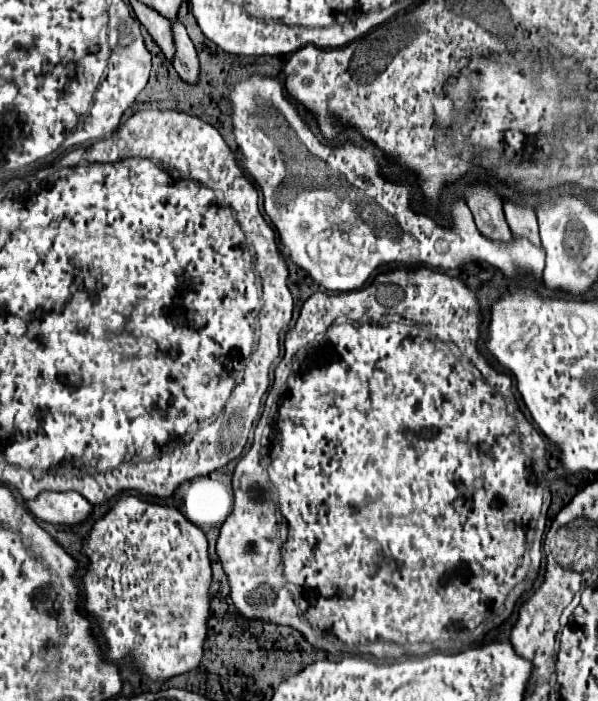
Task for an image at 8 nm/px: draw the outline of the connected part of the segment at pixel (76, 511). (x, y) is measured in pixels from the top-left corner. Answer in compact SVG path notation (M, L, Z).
M41 492L37 498L27 500L27 508L33 516L53 524L83 522L93 510L93 506L77 492Z

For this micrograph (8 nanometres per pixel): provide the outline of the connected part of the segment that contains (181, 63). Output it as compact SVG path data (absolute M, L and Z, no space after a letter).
M173 18L171 26L173 26L173 42L175 42L173 68L177 70L177 74L183 80L195 82L197 74L199 74L199 60L197 60L195 46L193 46L191 38L187 36L185 26L179 22L179 18Z

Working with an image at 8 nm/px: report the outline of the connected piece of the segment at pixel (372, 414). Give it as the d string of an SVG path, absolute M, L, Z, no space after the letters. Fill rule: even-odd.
M417 268L417 270L395 270L395 272L391 272L391 274L379 274L379 276L377 276L377 278L375 278L375 280L373 280L373 282L371 282L371 284L369 284L369 286L367 286L367 288L363 288L363 290L357 290L357 292L349 292L349 294L323 294L323 292L317 292L317 294L313 294L313 296L311 296L311 298L309 298L309 300L307 300L307 302L305 302L305 304L303 304L303 308L301 308L301 314L299 314L299 318L297 318L297 324L295 324L295 328L293 328L293 330L289 330L289 332L287 332L287 338L285 338L285 354L283 354L283 358L281 358L281 362L279 362L279 366L277 366L277 368L275 368L275 384L273 384L273 388L271 388L271 392L269 392L269 398L277 398L277 394L279 394L279 398L277 398L277 402L273 402L273 406L269 406L269 398L267 398L267 402L265 402L265 412L263 412L263 416L261 416L261 422L259 422L259 432L257 432L257 438L259 438L259 436L261 436L261 438L259 438L259 440L261 440L261 444L263 444L263 452L265 452L265 456L269 456L269 468L267 468L267 470L269 470L269 474L265 474L265 466L261 466L261 444L259 444L259 442L257 442L257 444L253 444L253 448L251 448L251 450L249 450L249 452L247 452L247 454L245 454L245 456L241 456L241 460L239 460L239 462L237 462L237 466L235 466L235 472L233 472L233 494L235 494L235 504L233 504L233 512L231 512L231 514L229 514L229 516L227 516L227 520L225 520L225 522L223 522L223 526L221 526L221 536L219 536L219 540L217 540L217 554L219 554L219 558L221 558L221 564L223 564L223 570L225 570L225 572L227 572L227 576L229 576L229 584L231 584L231 598L233 598L233 602L235 602L235 606L237 606L237 610L239 610L239 612L241 612L241 614L243 614L243 616L245 616L245 618L249 618L249 620L253 620L253 618L257 618L257 620L265 620L265 622L275 622L275 624L289 624L289 626L293 626L293 628L297 628L297 630L299 630L299 632L301 632L301 634L303 634L303 636L305 636L305 638L307 638L307 640L309 640L309 642L311 642L311 644L313 644L313 646L317 646L317 648L323 648L323 650L327 650L327 652L333 652L333 654L335 654L335 652L357 652L357 654L358 654L358 655L366 655L366 654L371 654L371 655L374 655L374 657L376 657L376 658L384 658L384 659L385 659L385 656L388 656L388 658L391 658L391 659L395 659L395 658L398 658L398 657L400 657L400 656L402 656L402 655L409 655L409 654L413 654L413 656L419 656L419 654L427 654L427 652L431 652L431 648L433 648L433 650L451 650L451 648L455 648L455 650L461 650L461 648L463 648L463 642L465 642L465 646L469 646L469 644L473 644L473 642L477 642L477 640L479 640L479 630L481 630L481 638L483 638L483 634L485 634L485 632L487 632L487 630L489 630L489 628L495 628L495 626L499 626L499 624L501 624L501 622L503 622L503 620L505 620L505 618L507 618L507 616L509 616L509 614L511 614L511 610L513 610L513 606L515 606L515 600L517 600L517 598L519 598L519 596L521 596L521 594L523 594L523 592L525 592L525 590L527 590L527 588L529 588L529 586L531 586L531 582L533 582L533 578L535 578L535 572L537 572L537 568L539 568L539 560L541 560L541 536L543 536L543 530L541 530L541 528L539 528L539 530L537 530L537 526L535 526L535 522L537 522L537 518L539 518L539 514L541 514L541 506L543 506L543 502L541 502L541 494L543 494L543 490L545 490L545 470L547 470L547 464L545 464L545 462L546 462L546 441L545 441L545 437L544 437L544 435L541 435L541 434L540 434L540 433L541 433L541 432L537 432L537 430L535 430L535 428L534 428L534 426L531 426L531 424L530 424L530 422L529 422L529 421L528 421L528 420L527 420L527 419L526 419L526 418L525 418L525 416L524 416L524 414L523 414L523 413L522 413L522 412L521 412L521 410L520 410L520 408L519 408L519 406L518 406L518 404L517 404L517 400L516 400L516 398L515 398L515 396L514 396L514 393L513 393L513 392L511 392L511 378L509 378L509 376L507 376L507 374L503 374L503 372L497 372L497 370L495 370L495 368L491 368L491 366L489 366L489 362L485 362L485 358L483 358L483 356L481 356L481 354L479 354L479 352L477 352L477 338L479 338L479 320L481 320L481 318L479 318L479 304L477 304L477 298L475 298L475 294L473 294L473 292L471 292L471 290L469 290L469 288L467 288L467 286L465 286L465 284L463 284L463 282L461 282L461 280L459 280L459 278L453 278L453 276L447 276L447 274L443 274L443 272L435 272L435 270L429 270L429 268ZM453 330L461 330L461 334L465 334L465 338L461 338L461 350L465 350L465 354L463 354L463 352L461 352L461 350L459 350L459 348L457 348L457 346L455 346L455 344L453 344L453 338L457 338L457 334L453 334ZM473 366L475 366L475 368L477 368L477 370L479 370L479 374L481 374L481 378L475 378L475 392L479 392L479 394L477 394L477 398L461 398L461 394L465 394L465 386L469 386L469 382L473 382L473 374L469 374L469 370L473 370ZM269 478L271 478L271 482L273 482L273 484L275 484L275 486L277 486L277 490L279 490L279 509L280 509L280 510L279 510L279 511L280 511L280 514L279 514L279 515L277 515L277 514L278 514L278 512L277 512L277 498L273 498L273 490L269 490ZM521 478L525 478L525 510L521 510ZM531 522L533 522L533 526L535 526L535 534L533 534L533 540L529 540L529 524L531 524ZM284 524L285 524L285 526L286 526L286 527L287 527L287 534L286 534L286 533L284 533L284 534L280 534L280 530L279 530L279 529L280 529L280 527L282 527L282 525L283 525L283 526L284 526ZM423 542L427 542L427 544L429 544L429 548L431 548L431 550L421 550L421 544L423 544ZM281 559L282 559L282 562L283 562L283 564L285 564L285 572L283 572L283 574L281 574L281 570L253 570L253 566L277 566L277 562L281 562Z

